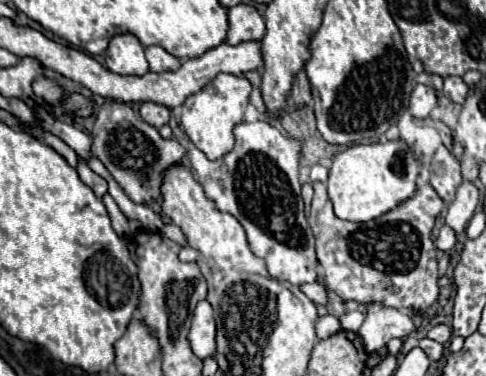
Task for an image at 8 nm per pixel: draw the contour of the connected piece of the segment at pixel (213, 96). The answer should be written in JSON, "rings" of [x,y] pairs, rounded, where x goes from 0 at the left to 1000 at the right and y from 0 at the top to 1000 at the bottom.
{"rings":[[[451,194],[434,221],[426,221],[409,247],[385,258],[372,279],[372,332],[389,370],[401,380],[409,402],[418,402],[430,423],[455,423],[463,407],[479,396],[484,359],[479,338],[500,322],[504,285],[512,274],[516,221],[500,199]]]}

